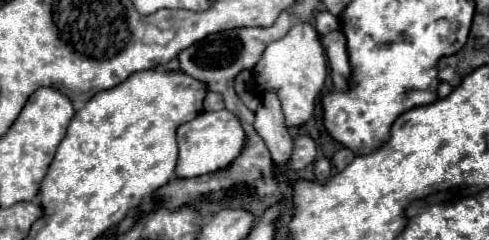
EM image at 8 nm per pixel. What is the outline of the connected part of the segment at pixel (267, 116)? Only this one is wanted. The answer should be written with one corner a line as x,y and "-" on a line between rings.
269,89
261,95
261,105
255,111
253,127
263,137
267,149
271,151
271,157
275,159
275,163
283,167
285,161
291,155
293,139
287,131
275,89

